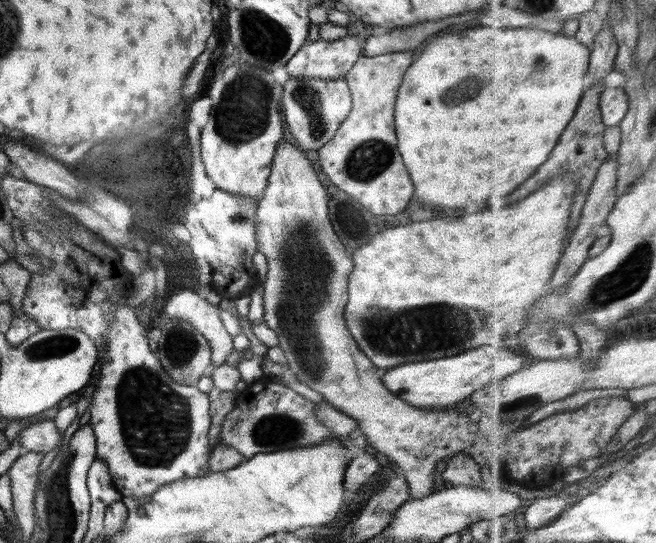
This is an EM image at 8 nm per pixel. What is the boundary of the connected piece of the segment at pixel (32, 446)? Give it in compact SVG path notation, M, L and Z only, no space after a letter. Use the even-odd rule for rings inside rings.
M53 420L35 423L24 428L20 434L20 446L23 451L46 454L61 444L62 436Z

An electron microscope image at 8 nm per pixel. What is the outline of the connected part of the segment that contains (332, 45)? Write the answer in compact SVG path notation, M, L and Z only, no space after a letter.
M346 35L333 41L307 41L285 64L290 78L310 77L322 80L344 78L361 57L356 37Z

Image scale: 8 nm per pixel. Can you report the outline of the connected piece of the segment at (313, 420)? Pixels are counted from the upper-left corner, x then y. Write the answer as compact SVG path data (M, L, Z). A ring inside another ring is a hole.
M263 376L247 388L236 392L235 406L225 416L220 443L230 445L249 459L258 453L274 453L278 450L294 450L314 446L338 436L321 424L314 415L316 403L295 390Z

